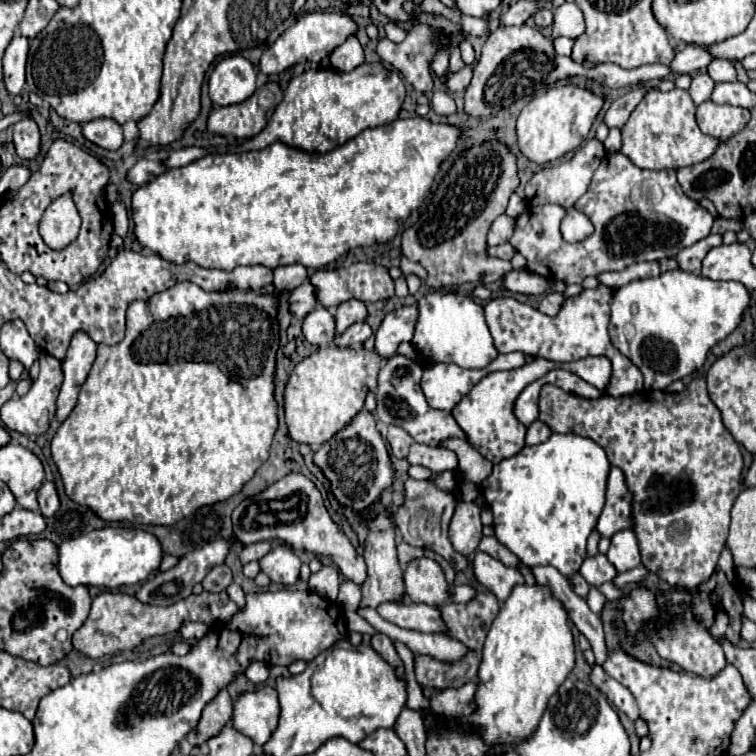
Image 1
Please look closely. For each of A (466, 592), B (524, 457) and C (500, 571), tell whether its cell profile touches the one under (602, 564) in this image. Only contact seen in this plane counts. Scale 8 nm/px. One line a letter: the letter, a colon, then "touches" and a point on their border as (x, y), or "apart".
A: apart
B: touches (581, 562)
C: apart

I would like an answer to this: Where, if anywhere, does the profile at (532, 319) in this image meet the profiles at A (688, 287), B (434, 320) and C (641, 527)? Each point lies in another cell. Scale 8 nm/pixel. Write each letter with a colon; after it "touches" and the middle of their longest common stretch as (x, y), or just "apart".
A: touches (620, 350)
B: touches (489, 331)
C: touches (622, 395)

